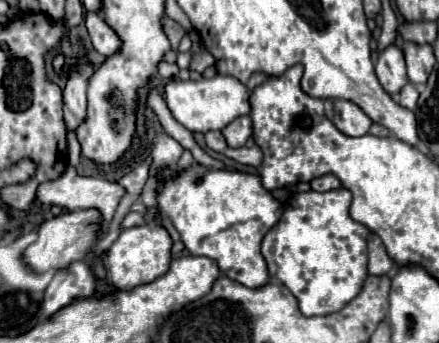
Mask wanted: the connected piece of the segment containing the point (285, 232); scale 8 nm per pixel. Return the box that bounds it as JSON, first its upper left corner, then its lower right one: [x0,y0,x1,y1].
[262,187,368,315]

